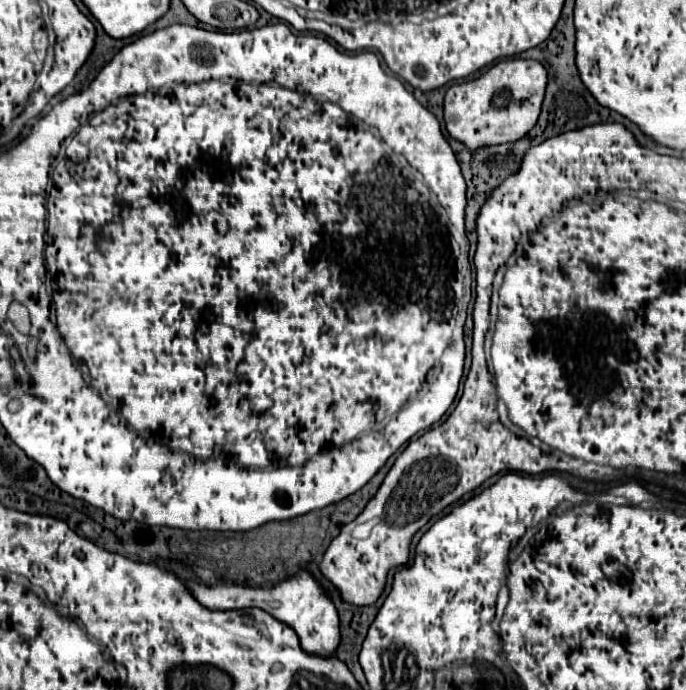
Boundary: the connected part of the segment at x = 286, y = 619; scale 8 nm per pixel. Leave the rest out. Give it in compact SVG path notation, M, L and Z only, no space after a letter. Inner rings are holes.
M301 570L297 576L277 584L275 588L247 588L247 586L233 586L233 584L217 584L217 586L203 586L197 582L185 582L189 592L197 602L201 602L209 610L239 610L239 608L261 608L279 622L291 626L301 642L301 648L307 654L317 654L323 658L331 658L341 642L339 634L339 616L333 602L325 596L325 590L319 582L307 572Z

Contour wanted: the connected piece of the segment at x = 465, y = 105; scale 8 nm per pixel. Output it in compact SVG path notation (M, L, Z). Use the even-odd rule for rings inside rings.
M503 60L491 66L481 78L453 84L443 102L445 128L451 138L465 144L471 152L521 140L537 122L545 94L547 74L535 60Z

